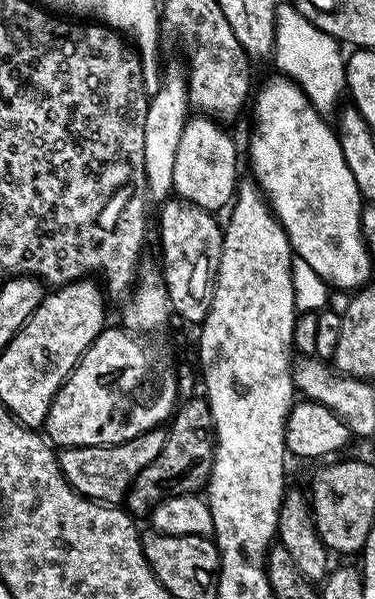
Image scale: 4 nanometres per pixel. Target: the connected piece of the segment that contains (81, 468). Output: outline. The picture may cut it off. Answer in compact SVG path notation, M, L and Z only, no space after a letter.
M159 428L117 445L61 448L58 453L60 473L82 496L92 501L103 501L105 505L119 506L127 498L128 488L134 483L138 471L142 471L146 463L151 463L158 451L162 451L162 443L166 443L166 432Z

